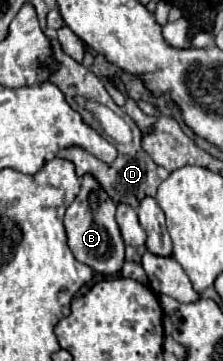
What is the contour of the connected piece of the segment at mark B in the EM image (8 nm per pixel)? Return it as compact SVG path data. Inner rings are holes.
M86 175L82 177L82 189L78 197L72 201L72 205L66 209L64 215L68 247L72 249L74 257L102 275L116 275L124 265L124 241L118 223L114 219L114 213L116 213L114 201L106 195L106 191L102 191L102 187L92 175Z

